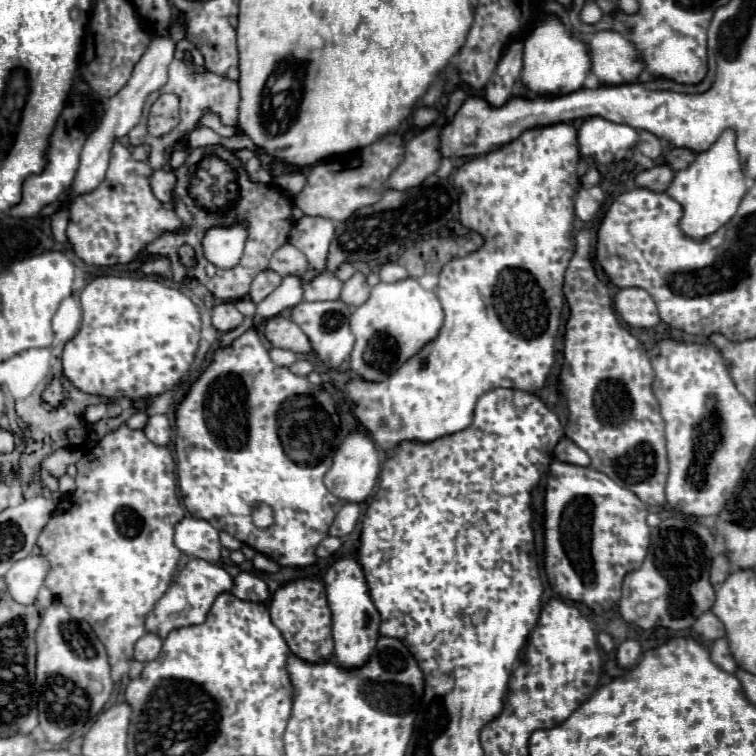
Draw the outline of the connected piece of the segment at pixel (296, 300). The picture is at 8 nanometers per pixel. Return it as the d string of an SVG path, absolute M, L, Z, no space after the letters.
M304 274L282 278L282 284L266 300L262 300L258 304L254 324L262 322L264 318L274 318L274 316L282 314L284 310L300 304L302 296L304 296L304 284L306 284Z

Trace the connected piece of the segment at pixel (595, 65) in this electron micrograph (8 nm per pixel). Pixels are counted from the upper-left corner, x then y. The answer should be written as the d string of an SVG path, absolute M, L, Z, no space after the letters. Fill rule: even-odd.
M598 32L586 42L590 50L590 72L608 86L636 82L644 70L634 46L618 32Z

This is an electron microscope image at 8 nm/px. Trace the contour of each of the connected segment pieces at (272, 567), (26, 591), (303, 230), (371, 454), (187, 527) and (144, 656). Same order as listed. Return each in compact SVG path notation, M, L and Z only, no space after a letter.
M256 553L252 560L255 570L259 572L266 572L267 574L275 574L280 570L280 566L271 558L263 554Z
M28 556L18 560L4 576L8 594L18 604L34 604L38 588L46 578L46 560L42 556Z
M302 216L290 230L290 244L296 246L308 260L308 270L324 272L328 248L334 238L334 222L326 218Z
M352 432L340 444L340 448L334 456L334 464L324 476L324 484L342 502L362 504L370 498L370 494L376 486L376 480L378 480L378 472L380 472L380 460L378 460L378 452L374 448L374 442L364 432Z
M184 516L174 528L174 544L188 556L210 562L220 560L222 544L218 538L218 530L202 518Z
M144 634L142 640L138 640L138 644L134 646L134 660L138 662L156 660L160 650L162 650L162 640L154 634Z

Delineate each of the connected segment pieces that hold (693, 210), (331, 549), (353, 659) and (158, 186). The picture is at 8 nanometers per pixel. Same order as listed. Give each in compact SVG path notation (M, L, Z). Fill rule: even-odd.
M732 130L722 132L722 136L708 150L696 156L690 168L676 172L672 184L666 190L666 194L682 206L682 218L678 226L682 234L690 240L702 242L714 232L718 232L724 224L728 224L746 194L746 178L742 174L742 164L734 140L736 136Z
M326 536L326 538L320 542L320 546L316 548L316 558L328 558L328 556L332 556L332 554L340 548L340 544L342 544L340 538Z
M352 552L346 558L340 558L334 562L324 576L326 584L326 598L328 606L332 610L332 636L334 636L334 656L338 664L344 668L356 668L358 664L366 662L366 656L372 654L376 642L378 642L378 626L380 626L380 614L368 594L368 582L362 570L362 564Z
M154 170L150 174L150 188L152 188L152 194L162 202L162 204L168 204L170 198L172 198L172 184L174 184L174 174L172 172L160 172L160 170Z

